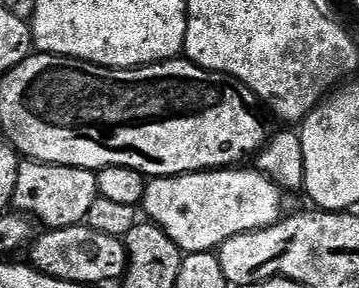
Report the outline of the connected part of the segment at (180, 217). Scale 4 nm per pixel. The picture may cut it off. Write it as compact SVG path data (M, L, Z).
M249 166L154 176L146 183L140 211L148 223L159 226L175 242L182 254L211 252L233 236L275 226L286 215L286 193L264 172L245 167Z

